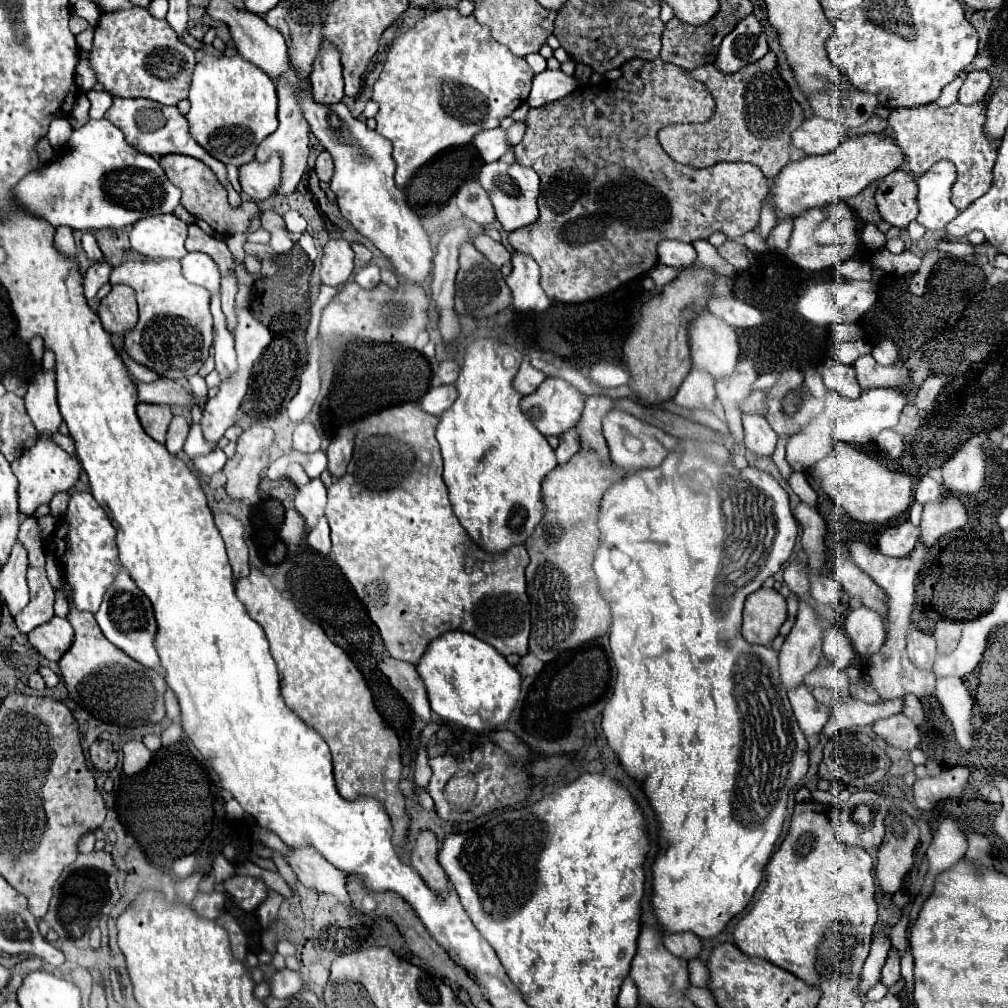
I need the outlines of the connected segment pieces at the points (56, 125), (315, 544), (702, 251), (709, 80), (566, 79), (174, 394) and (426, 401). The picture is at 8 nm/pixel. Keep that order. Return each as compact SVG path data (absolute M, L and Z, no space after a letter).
M60 117L60 119L54 119L50 123L50 129L48 129L46 137L48 137L48 141L54 149L60 149L70 139L70 135L72 135L72 127L70 127L68 119Z
M320 517L318 525L314 529L310 529L308 545L322 555L326 555L330 551L330 527L328 527L326 517Z
M708 239L702 241L694 241L694 247L698 251L698 259L692 263L692 267L704 267L704 269L712 269L718 275L732 275L734 267L730 263L726 263L720 255L718 249L714 245L708 243Z
M768 51L760 61L746 65L738 73L722 73L716 65L702 65L686 71L688 77L704 83L714 97L716 111L704 123L676 123L658 131L662 149L678 163L690 167L712 167L722 161L744 161L756 165L768 179L780 173L790 161L804 159L802 149L790 145L790 133L804 121L800 103L790 95L780 77L776 53Z
M546 69L538 75L534 75L528 105L530 107L542 107L546 103L558 101L558 99L566 97L568 93L572 93L576 89L576 85L578 85L576 79L562 73L560 69L556 69L556 71Z
M156 379L154 383L142 383L142 381L134 381L136 389L138 389L138 397L140 401L146 403L164 403L164 405L196 405L198 401L194 397L188 395L188 391L184 387L180 387L180 383L172 381L172 379Z
M440 385L440 387L430 389L424 395L424 399L420 401L420 407L426 413L438 417L438 415L442 415L454 403L456 397L458 397L458 393L456 393L456 387L454 385Z

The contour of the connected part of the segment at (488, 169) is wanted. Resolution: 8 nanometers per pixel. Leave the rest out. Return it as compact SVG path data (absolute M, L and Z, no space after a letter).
M494 161L494 163L486 163L480 169L478 181L484 187L484 191L490 195L490 201L494 203L494 209L496 209L496 219L500 221L504 231L508 231L508 233L516 231L516 229L526 227L538 219L536 199L540 193L540 179L534 169L522 167L518 163L506 165L502 161Z

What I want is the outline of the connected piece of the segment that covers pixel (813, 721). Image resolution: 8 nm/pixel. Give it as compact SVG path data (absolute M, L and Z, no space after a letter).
M804 685L790 691L788 699L790 699L790 705L792 705L794 717L800 725L800 729L802 729L802 733L806 735L806 739L820 735L824 725L830 719L830 709L826 705L818 703L814 699L814 695Z

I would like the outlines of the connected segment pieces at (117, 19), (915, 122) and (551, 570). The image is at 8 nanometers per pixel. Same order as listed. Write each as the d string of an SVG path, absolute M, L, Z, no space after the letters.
M132 7L128 11L102 13L94 29L92 49L86 55L80 55L80 59L90 65L96 75L96 83L102 85L104 91L112 97L144 97L158 101L160 105L178 105L178 101L188 97L190 77L196 65L196 51L190 45L182 43L164 19L152 17L148 9Z
M988 97L974 105L962 105L956 101L950 107L938 107L936 103L910 109L902 107L894 109L888 117L896 145L904 151L912 175L922 175L924 171L928 171L928 165L934 165L940 159L948 159L956 165L958 177L952 187L952 203L958 211L966 209L972 201L982 197L992 185L992 167L996 163L996 153L1002 139L992 139L990 135L986 135L986 109Z
M576 453L566 465L556 467L542 483L546 513L540 521L542 529L526 539L530 555L526 583L532 605L530 653L544 663L554 661L560 649L564 653L592 639L602 639L610 629L610 607L598 593L592 559L598 545L596 515L602 495L614 481L620 481L622 475L624 471L616 471L614 465L602 469L598 457L592 453Z

